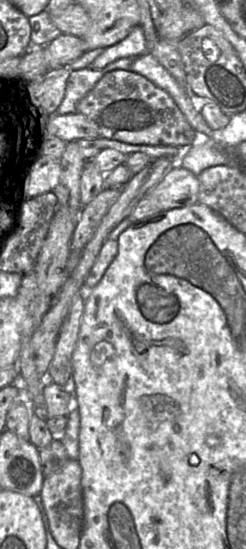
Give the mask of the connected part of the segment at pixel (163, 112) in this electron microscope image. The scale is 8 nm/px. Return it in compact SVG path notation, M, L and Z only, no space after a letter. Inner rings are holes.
M115 70L105 74L77 104L77 113L85 115L98 127L99 137L132 145L192 146L195 130L172 97L138 73Z

